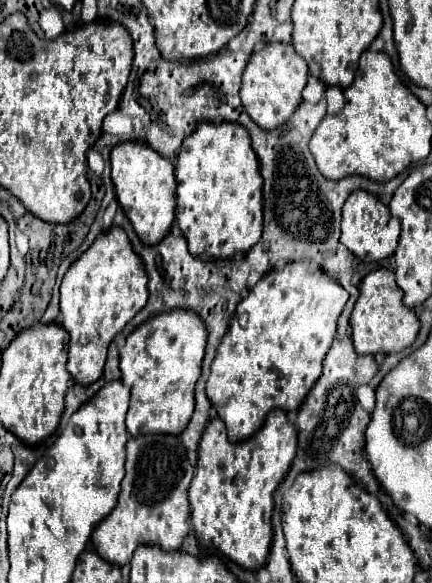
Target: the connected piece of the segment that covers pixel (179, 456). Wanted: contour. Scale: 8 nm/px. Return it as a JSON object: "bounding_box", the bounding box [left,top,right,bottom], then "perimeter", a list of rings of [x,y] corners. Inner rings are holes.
{"bounding_box":[92,435,194,565],"perimeter":[[[140,435],[126,443],[126,477],[116,509],[96,527],[92,543],[104,561],[126,565],[138,545],[158,545],[162,551],[180,549],[190,531],[188,487],[194,477],[180,439],[174,435]]]}

